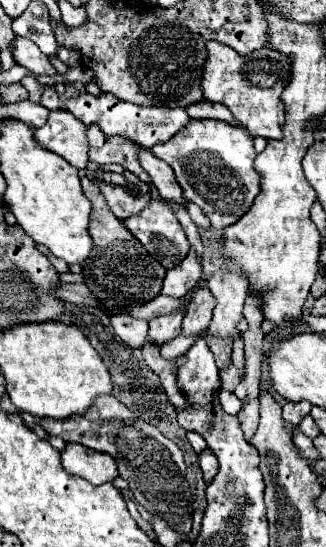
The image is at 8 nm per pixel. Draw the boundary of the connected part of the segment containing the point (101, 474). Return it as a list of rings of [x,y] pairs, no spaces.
[[[67,444],[67,448],[61,452],[61,462],[69,474],[83,476],[95,486],[113,482],[119,476],[117,464],[109,454],[81,448],[81,444]]]

